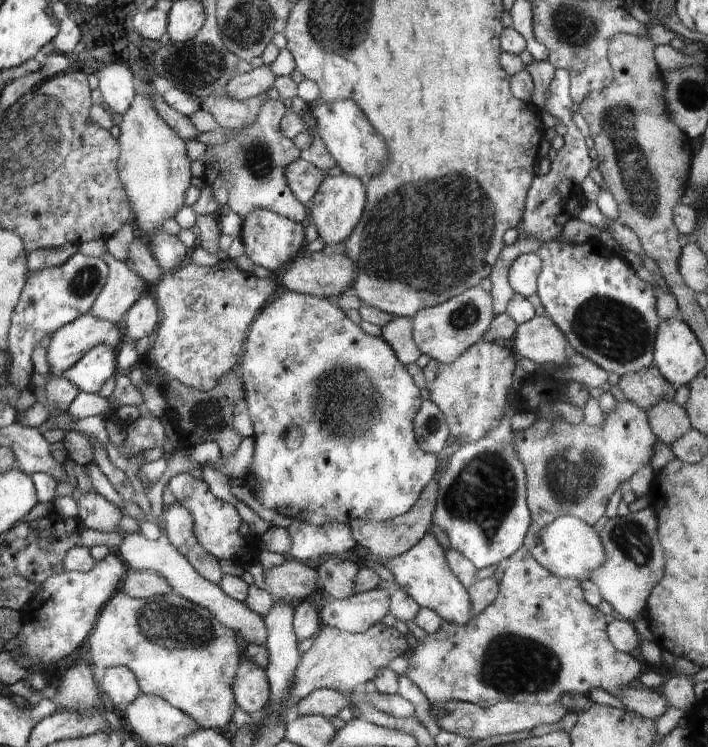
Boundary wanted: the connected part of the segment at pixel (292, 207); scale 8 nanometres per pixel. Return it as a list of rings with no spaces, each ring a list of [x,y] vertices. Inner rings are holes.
[[[274,95],[265,101],[261,106],[258,118],[250,126],[235,131],[235,133],[224,144],[217,147],[208,147],[202,160],[205,165],[210,161],[219,162],[219,175],[224,175],[229,182],[229,201],[224,209],[225,212],[234,212],[244,218],[255,208],[267,208],[293,220],[294,222],[305,225],[309,222],[309,211],[294,196],[290,190],[288,181],[285,177],[285,166],[299,158],[301,150],[280,132],[280,121],[286,114],[288,104]]]

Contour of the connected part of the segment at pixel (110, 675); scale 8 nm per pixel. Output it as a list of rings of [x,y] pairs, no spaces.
[[[107,667],[98,686],[122,712],[142,693],[134,673],[126,667]]]

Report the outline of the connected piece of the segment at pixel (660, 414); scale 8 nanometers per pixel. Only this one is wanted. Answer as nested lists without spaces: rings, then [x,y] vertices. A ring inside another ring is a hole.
[[[660,401],[646,414],[652,432],[668,445],[692,429],[687,410],[674,401]]]

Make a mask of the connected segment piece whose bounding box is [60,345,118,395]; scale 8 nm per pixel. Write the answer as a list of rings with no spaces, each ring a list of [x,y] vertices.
[[[106,345],[95,346],[60,376],[66,383],[75,384],[79,391],[98,395],[104,382],[118,372],[116,355],[114,349]]]

